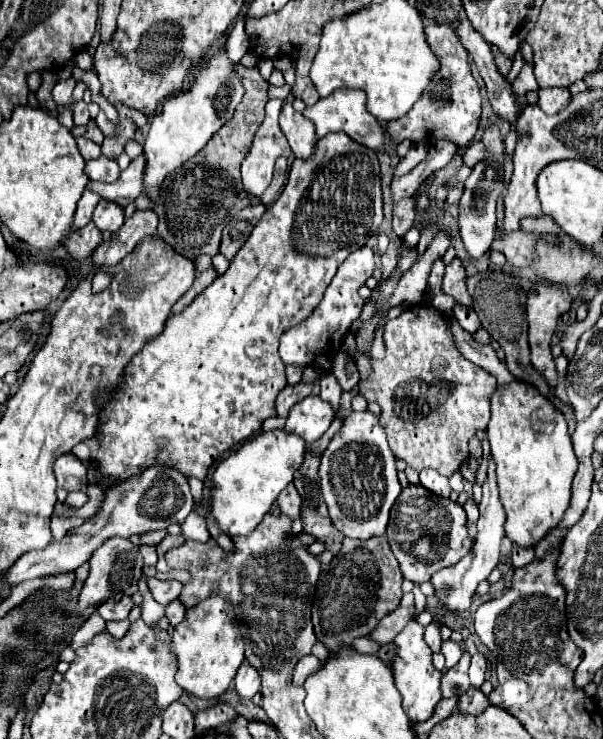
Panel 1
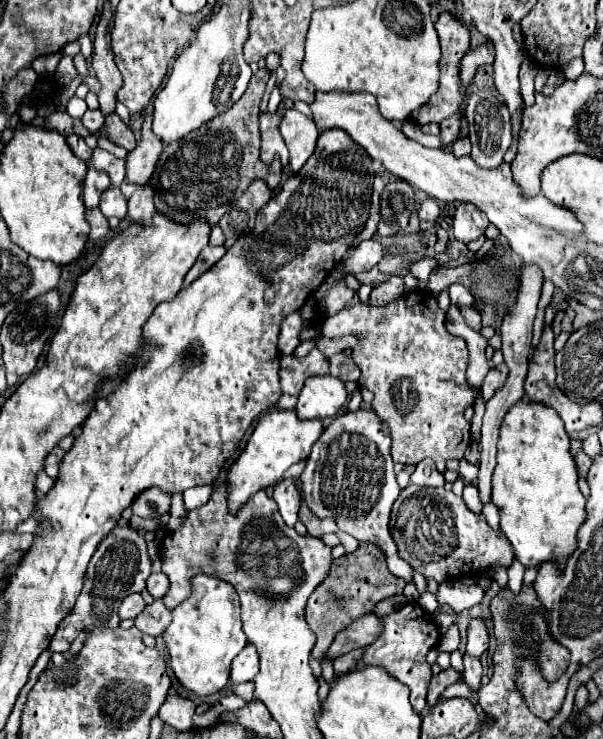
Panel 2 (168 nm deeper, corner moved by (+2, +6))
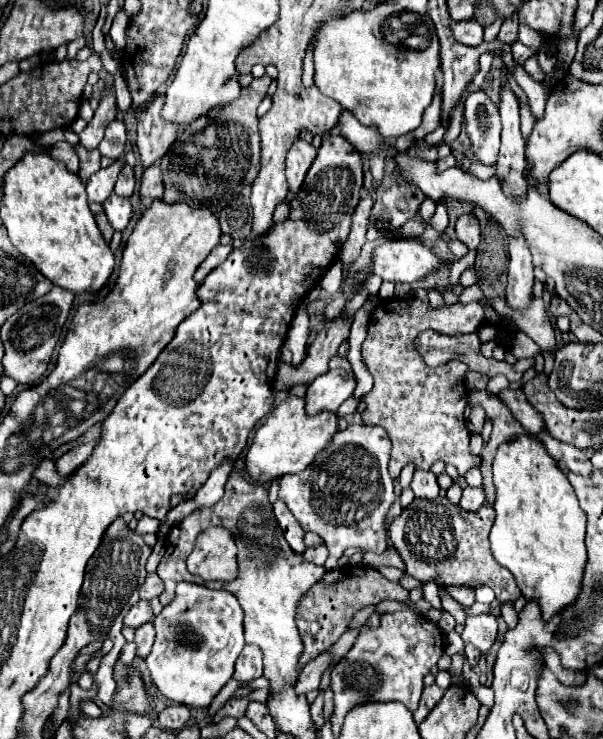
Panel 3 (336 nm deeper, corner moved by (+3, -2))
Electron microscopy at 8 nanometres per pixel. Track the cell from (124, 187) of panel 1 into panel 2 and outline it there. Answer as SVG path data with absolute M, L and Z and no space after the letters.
M147 114L143 120L141 140L139 140L137 148L133 152L129 152L129 156L127 156L127 178L125 178L125 182L129 182L129 184L143 186L151 178L151 174L157 166L157 160L161 154L161 140L153 134L151 120L153 120L153 116Z

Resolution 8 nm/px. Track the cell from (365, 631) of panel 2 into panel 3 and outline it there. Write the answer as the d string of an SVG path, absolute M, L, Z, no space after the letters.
M322 652L320 656L316 656L316 660L306 664L300 672L300 680L296 682L296 694L306 694L310 690L316 690L320 686L324 672L332 666L332 660L334 656L330 652Z

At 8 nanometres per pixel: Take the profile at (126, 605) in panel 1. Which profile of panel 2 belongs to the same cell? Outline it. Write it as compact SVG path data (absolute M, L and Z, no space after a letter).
M133 594L133 596L127 596L123 602L121 602L121 608L119 608L119 616L121 618L135 618L137 614L141 614L145 610L145 600L141 598L141 594Z

